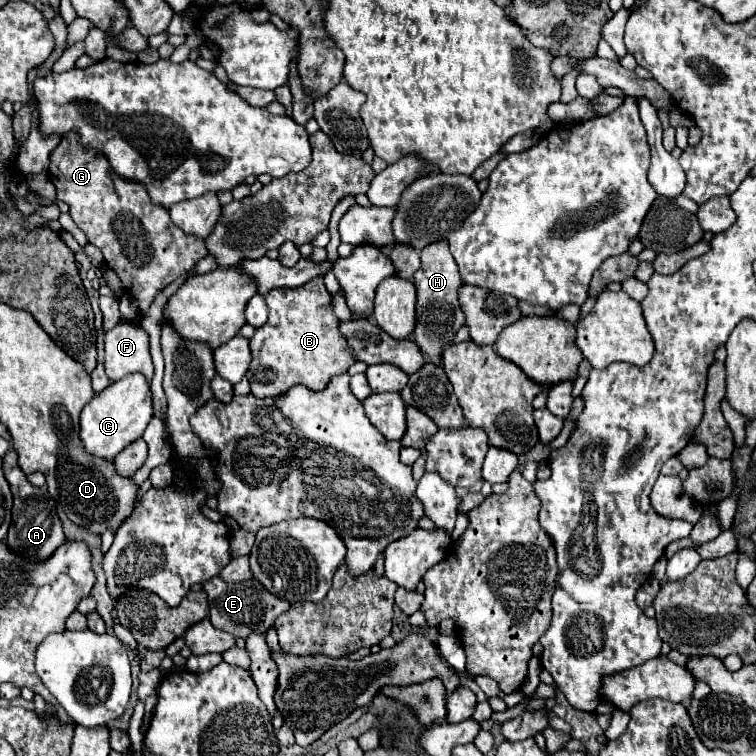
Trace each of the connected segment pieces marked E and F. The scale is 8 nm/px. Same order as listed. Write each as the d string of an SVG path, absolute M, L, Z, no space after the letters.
M212 578L210 582L204 584L204 590L210 602L210 622L218 630L234 634L236 638L248 638L252 632L266 634L274 626L274 620L290 608L288 602L264 590L264 586L256 582L256 578L246 582L236 582L236 584L226 584L222 578Z
M120 322L104 336L106 342L106 376L110 380L120 380L126 374L142 372L148 380L154 374L154 364L148 348L148 334L132 324Z

